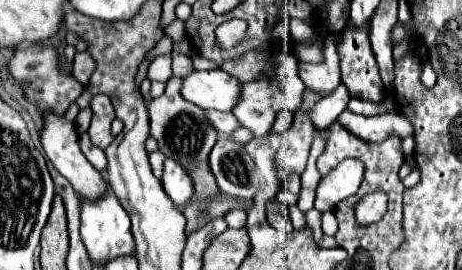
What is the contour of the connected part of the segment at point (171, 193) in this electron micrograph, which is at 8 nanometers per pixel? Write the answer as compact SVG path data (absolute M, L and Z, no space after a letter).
M166 158L164 162L164 174L162 174L162 186L168 198L172 198L172 204L182 210L182 206L190 200L192 196L192 180L188 172L174 162L172 158Z

